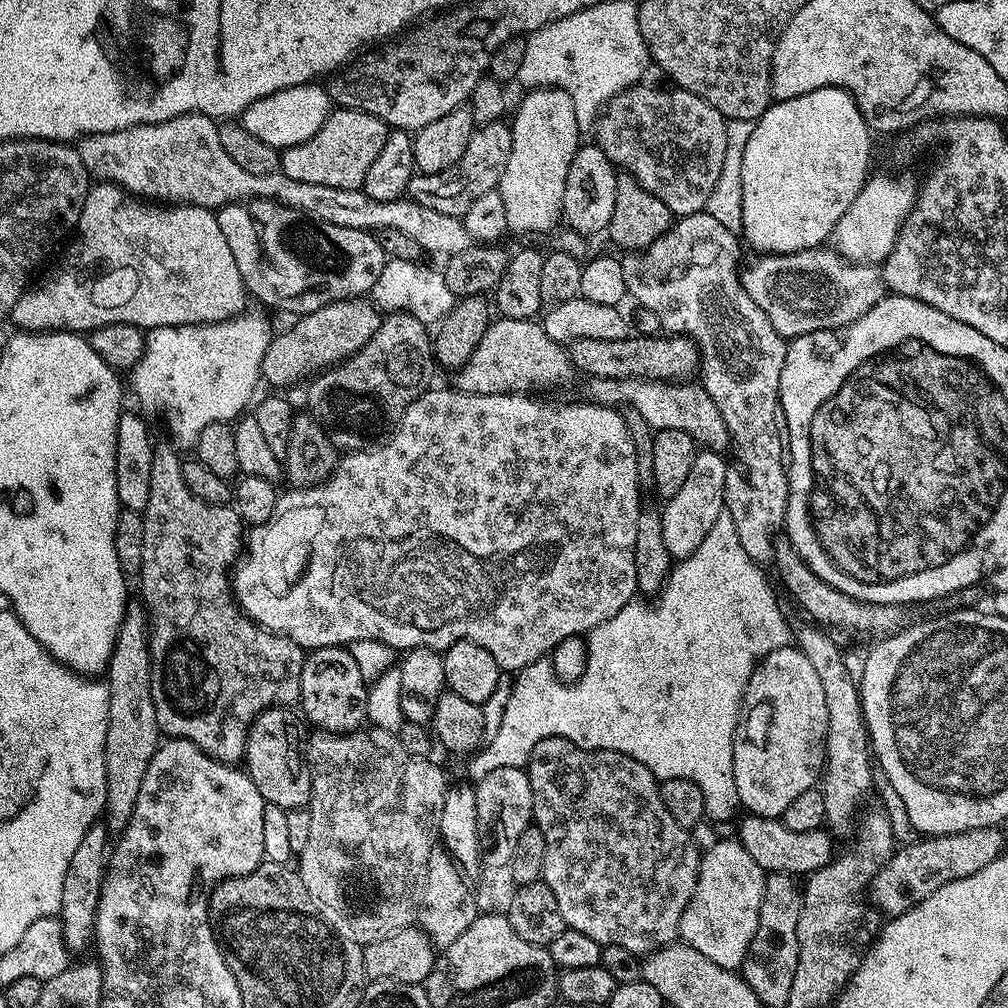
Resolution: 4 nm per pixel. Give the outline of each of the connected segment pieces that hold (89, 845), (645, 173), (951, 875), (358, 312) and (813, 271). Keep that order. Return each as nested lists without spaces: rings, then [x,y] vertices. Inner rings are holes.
[[[97,822],[82,834],[82,842],[78,842],[78,850],[70,858],[70,866],[66,866],[66,878],[62,882],[62,902],[58,919],[62,926],[62,938],[66,942],[69,953],[89,951],[96,930],[96,911],[100,901],[100,887],[104,881],[104,870],[108,866],[106,853],[110,848],[110,833],[103,823]]]
[[[645,86],[627,88],[624,92],[620,92],[616,95],[616,97],[604,107],[603,112],[600,113],[600,119],[596,121],[594,143],[596,147],[604,151],[606,158],[610,158],[610,162],[619,169],[619,171],[629,172],[646,191],[650,194],[654,194],[654,198],[661,200],[677,217],[689,216],[695,212],[705,211],[708,207],[710,194],[714,194],[714,190],[716,189],[718,174],[722,174],[722,158],[726,158],[726,118],[717,108],[710,106],[710,102],[706,102],[702,98],[698,98],[689,92],[683,90],[663,92],[660,88],[644,87]]]
[[[991,824],[958,834],[916,838],[913,844],[908,844],[905,848],[903,846],[897,847],[891,858],[884,863],[883,868],[878,870],[878,874],[872,880],[871,903],[885,917],[901,916],[906,910],[918,906],[918,902],[930,898],[930,894],[934,894],[934,890],[942,890],[942,886],[946,886],[950,882],[958,882],[958,878],[970,878],[970,874],[978,874],[978,870],[982,870],[982,866],[990,866],[990,862],[994,862],[998,857],[1005,855],[1004,830],[1003,827]]]
[[[368,298],[339,300],[313,312],[303,313],[299,318],[293,319],[296,321],[285,332],[277,331],[273,335],[260,367],[263,383],[273,384],[276,387],[273,389],[276,390],[288,390],[284,388],[291,384],[303,385],[309,378],[315,377],[318,370],[339,365],[362,350],[362,346],[366,346],[366,342],[374,338],[381,319],[381,309]]]
[[[828,246],[807,248],[801,252],[786,254],[756,254],[753,257],[749,264],[747,261],[743,265],[740,280],[744,284],[746,294],[750,294],[750,298],[758,302],[766,318],[770,318],[770,326],[774,326],[774,330],[778,330],[778,334],[785,338],[850,326],[850,322],[862,318],[866,310],[870,310],[886,295],[881,273],[873,265],[853,264],[843,260]]]

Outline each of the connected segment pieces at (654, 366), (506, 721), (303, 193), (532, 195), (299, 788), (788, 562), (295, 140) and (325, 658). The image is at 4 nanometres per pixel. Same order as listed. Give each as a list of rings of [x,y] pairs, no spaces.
[[[629,334],[621,340],[600,338],[575,340],[568,348],[568,356],[572,359],[573,369],[577,373],[585,372],[585,377],[597,380],[610,378],[611,380],[688,382],[700,370],[700,351],[696,343],[689,336],[675,334],[665,336]]]
[[[720,516],[710,534],[706,534],[706,542],[690,558],[673,567],[664,589],[651,603],[634,598],[618,614],[587,633],[588,661],[579,680],[559,680],[548,658],[535,660],[515,673],[498,734],[469,759],[473,760],[468,764],[467,779],[479,782],[490,770],[506,766],[524,768],[529,754],[542,738],[557,736],[591,752],[626,754],[642,762],[661,782],[686,778],[702,790],[704,814],[709,821],[735,821],[736,811],[741,811],[742,805],[734,782],[732,739],[740,722],[744,691],[760,662],[774,650],[790,644],[784,612],[764,572],[746,554],[742,542],[738,542],[734,518]]]
[[[179,116],[165,124],[136,124],[122,132],[85,136],[79,141],[78,151],[89,177],[116,184],[141,200],[165,206],[189,204],[219,210],[246,200],[273,200],[317,224],[346,226],[373,234],[398,230],[414,238],[425,253],[433,252],[441,258],[462,254],[474,244],[461,217],[430,210],[411,198],[378,202],[378,198],[370,198],[370,194],[358,188],[338,190],[334,186],[294,182],[294,178],[286,178],[279,170],[265,176],[246,174],[222,150],[220,129],[210,116]]]
[[[534,88],[527,95],[516,108],[516,117],[510,120],[512,149],[498,190],[506,205],[506,222],[513,233],[551,233],[562,220],[566,174],[570,162],[574,162],[574,154],[582,147],[582,133],[578,118],[574,118],[570,94],[557,88]]]
[[[288,706],[267,708],[250,726],[246,738],[243,767],[250,782],[258,786],[265,804],[282,806],[286,810],[307,805],[312,793],[312,774],[306,763],[306,724],[299,715],[292,713]]]
[[[781,534],[775,537],[776,555],[774,557],[774,569],[780,575],[786,591],[792,595],[792,600],[809,616],[809,621],[820,626],[832,628],[845,628],[848,632],[873,632],[876,638],[891,636],[895,632],[901,632],[913,623],[909,605],[906,604],[867,604],[865,600],[859,600],[853,596],[842,594],[830,582],[822,582],[810,566],[798,554],[798,550],[789,542],[787,535]]]
[[[319,83],[290,86],[266,98],[258,98],[258,102],[254,102],[245,112],[240,113],[238,122],[247,132],[254,134],[258,142],[266,142],[266,146],[283,150],[314,138],[314,134],[322,130],[326,115],[324,100],[326,104],[326,92]]]
[[[347,647],[313,648],[305,655],[298,704],[304,707],[303,719],[313,729],[337,734],[356,731],[367,721],[368,689]]]

